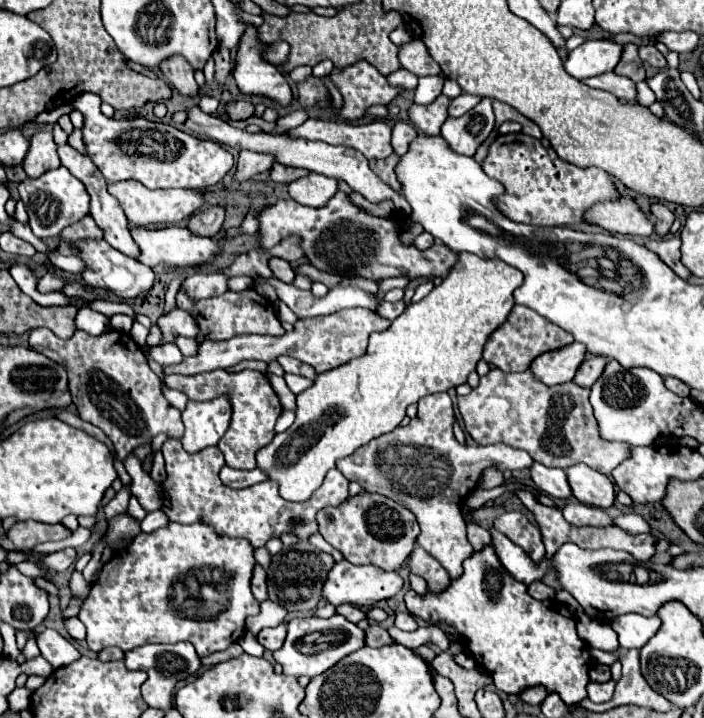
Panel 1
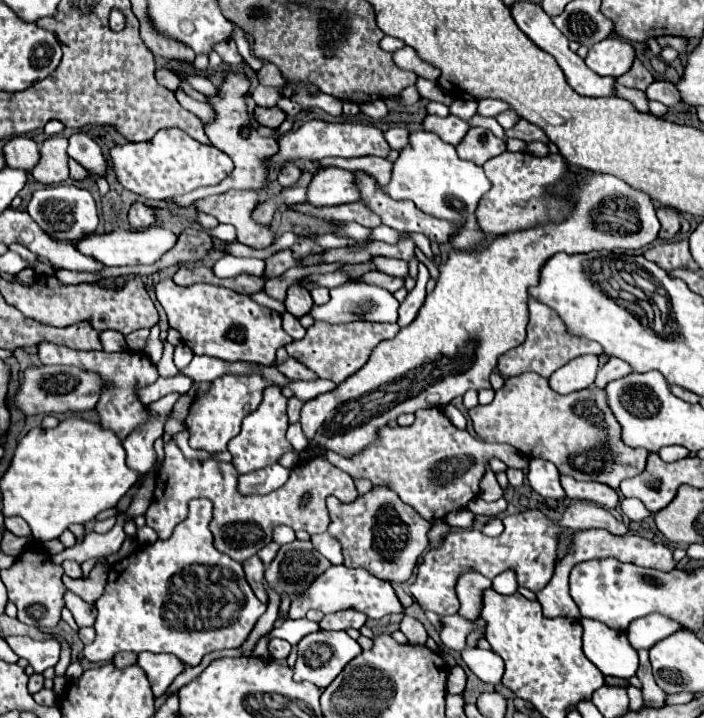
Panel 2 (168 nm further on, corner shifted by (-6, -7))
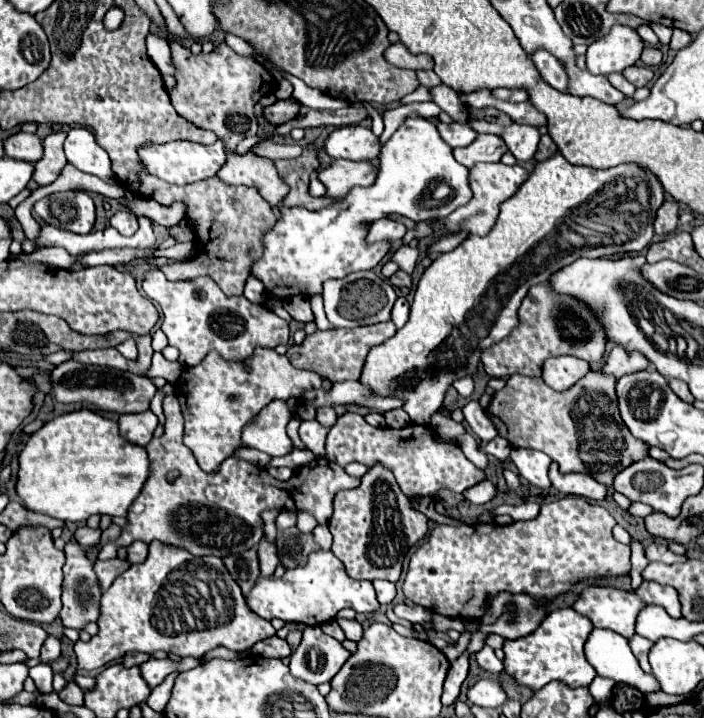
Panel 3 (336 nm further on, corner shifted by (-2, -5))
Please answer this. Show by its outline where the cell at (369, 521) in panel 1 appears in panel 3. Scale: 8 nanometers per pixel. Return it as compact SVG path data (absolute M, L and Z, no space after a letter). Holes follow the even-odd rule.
M375 464L365 472L359 488L337 492L329 530L333 534L331 550L343 562L349 576L357 580L383 578L397 582L407 550L427 534L427 518L411 508L409 498L397 486L393 472Z

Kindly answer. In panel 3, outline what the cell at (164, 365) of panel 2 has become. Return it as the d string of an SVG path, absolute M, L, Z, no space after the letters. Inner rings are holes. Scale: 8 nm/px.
M169 394L163 400L165 412L165 432L161 438L153 438L147 444L147 454L151 460L151 478L145 488L133 500L127 514L127 526L121 528L119 538L107 542L99 560L111 560L117 557L117 548L131 546L135 540L151 544L159 540L165 546L183 548L193 556L219 556L225 558L229 554L245 552L259 544L263 538L263 520L261 512L265 508L279 508L289 512L309 512L317 518L319 524L327 524L333 514L333 498L343 488L357 488L361 484L359 478L349 476L339 464L327 458L315 458L317 468L307 476L307 468L301 468L287 482L275 480L251 462L245 462L237 456L229 456L221 470L215 474L201 472L193 452L183 444L183 416L175 394ZM179 470L179 478L175 482L167 482L167 472Z

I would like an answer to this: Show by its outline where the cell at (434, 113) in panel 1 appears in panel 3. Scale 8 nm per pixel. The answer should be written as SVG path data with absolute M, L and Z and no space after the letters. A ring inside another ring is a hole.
M439 122L437 130L439 130L441 138L449 146L453 146L453 148L457 148L457 146L469 146L477 138L477 132L473 132L473 128L469 128L467 124L459 124L459 122L453 122L453 124Z

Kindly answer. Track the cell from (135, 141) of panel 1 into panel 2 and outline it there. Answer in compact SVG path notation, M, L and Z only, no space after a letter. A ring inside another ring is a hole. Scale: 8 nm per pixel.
M177 128L159 130L153 140L115 144L109 152L119 184L147 200L183 196L195 188L215 186L233 172L233 160L213 144L201 144Z

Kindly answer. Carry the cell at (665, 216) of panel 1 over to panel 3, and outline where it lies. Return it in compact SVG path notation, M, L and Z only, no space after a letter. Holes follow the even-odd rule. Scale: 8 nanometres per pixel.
M667 200L659 210L657 210L657 216L655 216L655 234L659 236L667 236L669 232L673 232L677 228L677 222L679 222L679 206L675 200Z

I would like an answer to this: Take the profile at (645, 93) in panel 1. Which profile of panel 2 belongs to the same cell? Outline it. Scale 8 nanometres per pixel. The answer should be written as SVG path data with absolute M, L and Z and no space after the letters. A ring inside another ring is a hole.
M617 84L617 96L629 100L637 110L641 110L641 112L649 112L649 98L647 98L645 92L641 92L641 90L633 90L633 88L625 88L625 86Z

